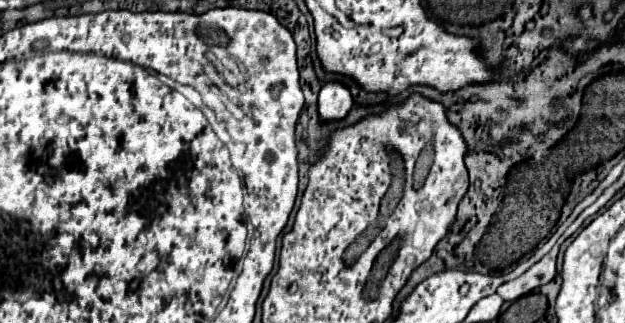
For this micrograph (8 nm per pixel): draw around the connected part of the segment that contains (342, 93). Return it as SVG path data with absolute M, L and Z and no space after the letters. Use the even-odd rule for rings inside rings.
M326 82L318 96L318 112L322 120L342 120L352 108L354 98L350 88L342 82Z

